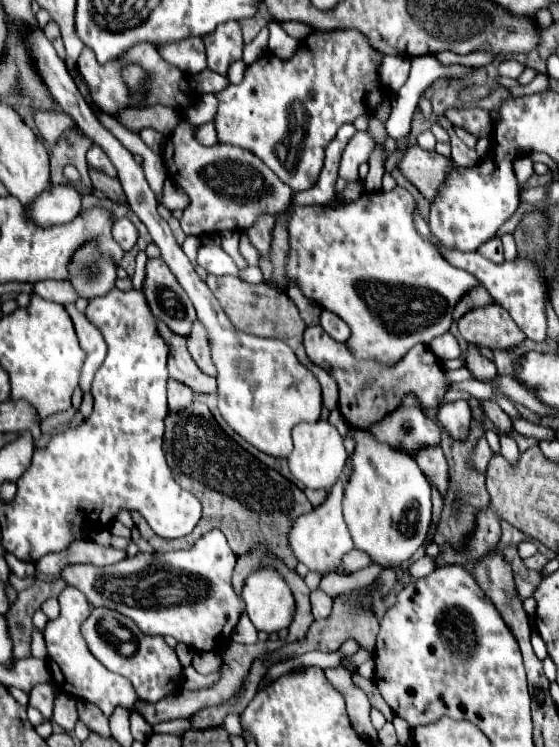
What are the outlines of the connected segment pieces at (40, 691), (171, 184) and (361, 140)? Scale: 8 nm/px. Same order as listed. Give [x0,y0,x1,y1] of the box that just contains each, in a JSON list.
[[29,683,55,721],[163,179,189,211],[339,131,373,185]]

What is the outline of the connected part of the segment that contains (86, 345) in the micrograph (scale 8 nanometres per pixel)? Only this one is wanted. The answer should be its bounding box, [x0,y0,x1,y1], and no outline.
[63,303,107,391]

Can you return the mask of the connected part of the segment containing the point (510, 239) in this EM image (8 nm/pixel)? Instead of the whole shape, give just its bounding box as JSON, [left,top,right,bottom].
[500,234,517,260]

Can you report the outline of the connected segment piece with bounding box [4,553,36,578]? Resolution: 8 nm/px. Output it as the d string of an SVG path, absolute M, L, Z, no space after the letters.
M5 553L4 558L8 564L8 567L13 574L20 578L26 578L35 574L35 565L33 563L25 563L19 561L14 555Z

